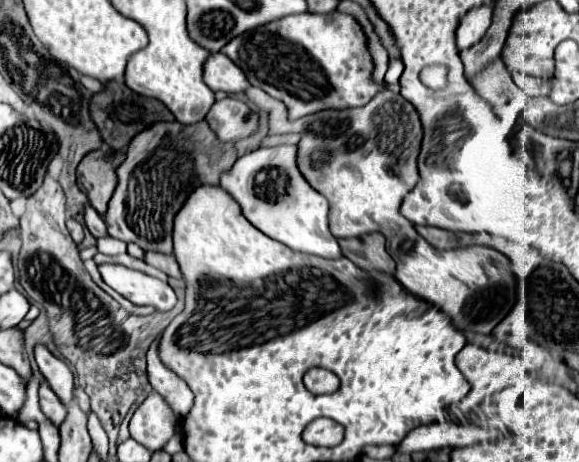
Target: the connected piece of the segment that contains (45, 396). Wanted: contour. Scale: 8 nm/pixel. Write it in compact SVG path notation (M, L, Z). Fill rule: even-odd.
M40 383L40 407L48 419L52 419L54 425L62 425L62 419L66 419L66 405L58 399L58 395L48 387L48 383Z

